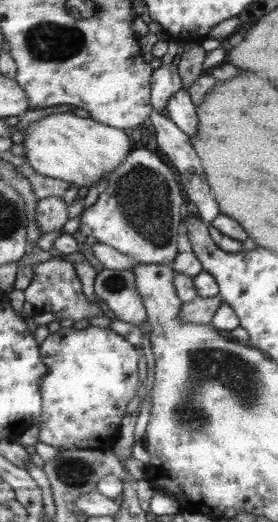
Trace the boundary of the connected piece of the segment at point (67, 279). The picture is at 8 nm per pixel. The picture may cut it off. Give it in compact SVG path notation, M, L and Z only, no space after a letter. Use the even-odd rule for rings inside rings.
M53 257L45 262L36 263L32 270L34 270L34 277L23 292L25 301L31 303L37 313L54 312L54 314L58 314L58 320L73 319L75 322L88 319L90 326L110 328L112 321L105 316L97 301L89 301L84 295L82 283L76 275L74 263Z

